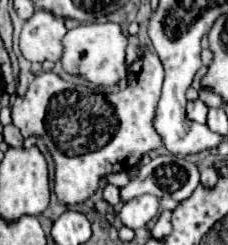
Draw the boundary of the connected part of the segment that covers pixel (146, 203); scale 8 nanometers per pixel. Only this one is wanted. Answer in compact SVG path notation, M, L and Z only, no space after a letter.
M145 194L139 198L133 198L123 204L119 218L127 228L143 228L147 222L151 222L159 212L159 198L153 194Z

